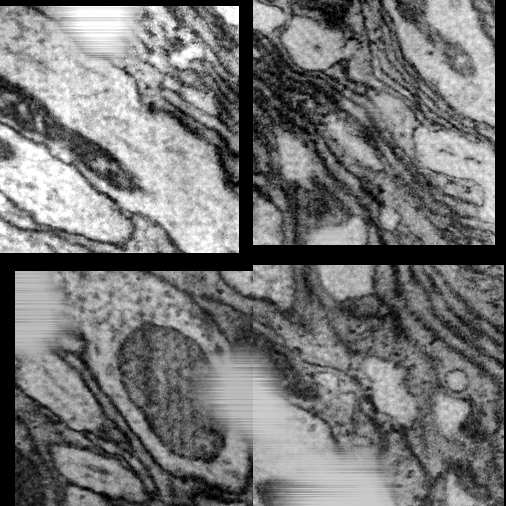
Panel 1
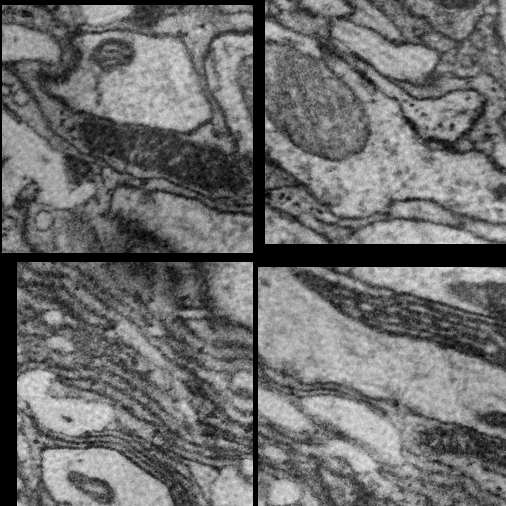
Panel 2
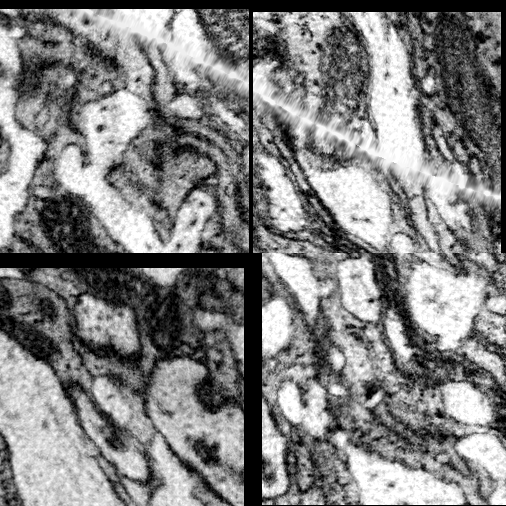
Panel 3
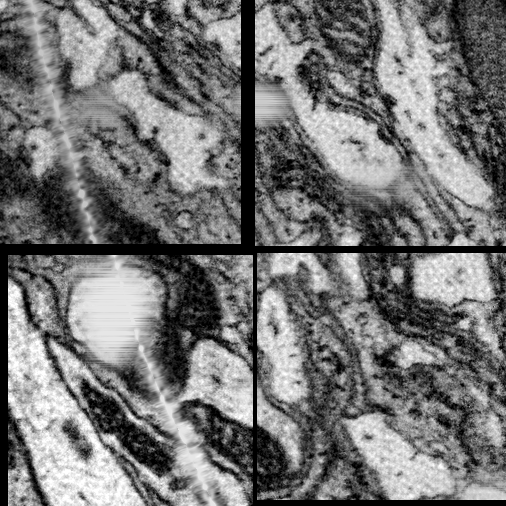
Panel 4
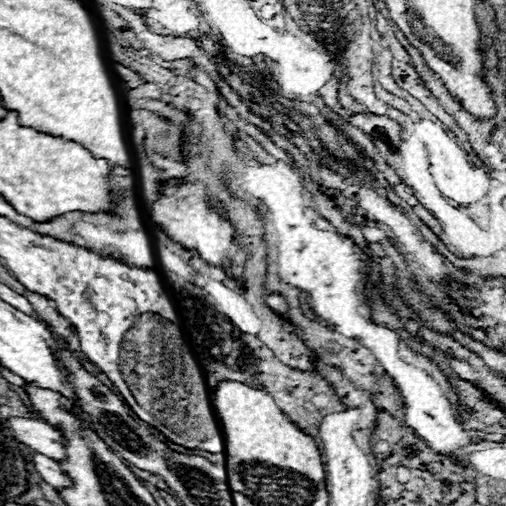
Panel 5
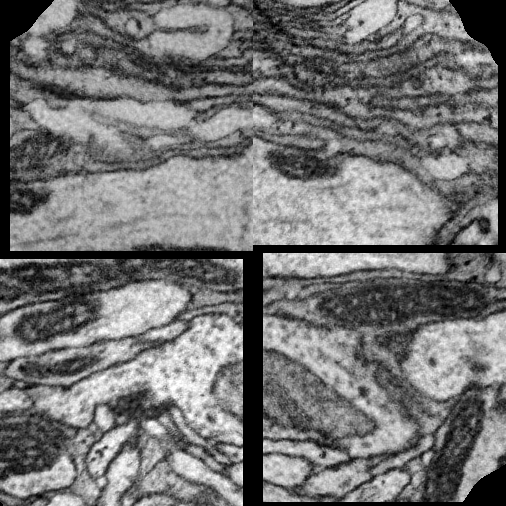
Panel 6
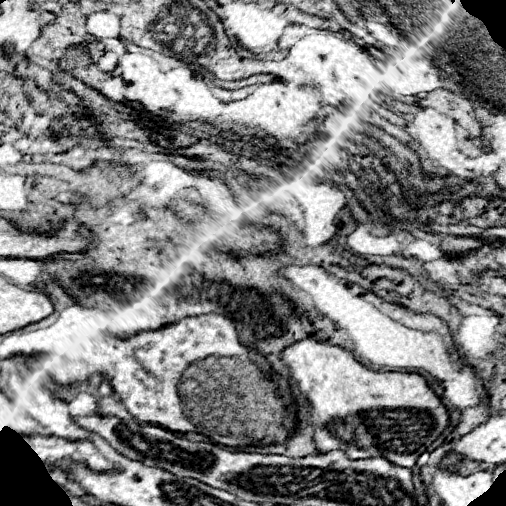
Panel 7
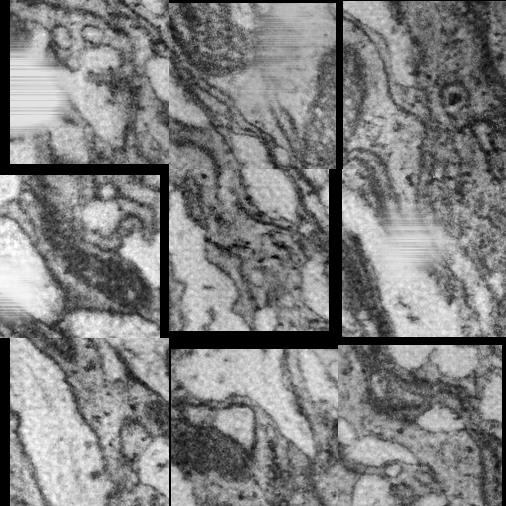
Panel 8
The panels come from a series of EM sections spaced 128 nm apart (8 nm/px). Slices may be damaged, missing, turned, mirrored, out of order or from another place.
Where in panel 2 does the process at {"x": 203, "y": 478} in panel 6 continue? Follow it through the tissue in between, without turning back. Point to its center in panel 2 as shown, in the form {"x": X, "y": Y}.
{"x": 366, "y": 14}

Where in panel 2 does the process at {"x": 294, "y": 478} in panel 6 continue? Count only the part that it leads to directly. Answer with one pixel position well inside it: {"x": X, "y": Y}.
{"x": 415, "y": 63}

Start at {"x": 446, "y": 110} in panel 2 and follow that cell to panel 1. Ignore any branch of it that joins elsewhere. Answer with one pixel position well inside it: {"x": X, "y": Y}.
{"x": 72, "y": 345}

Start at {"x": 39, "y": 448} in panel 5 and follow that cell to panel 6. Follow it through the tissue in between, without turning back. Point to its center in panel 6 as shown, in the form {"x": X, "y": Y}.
{"x": 338, "y": 483}

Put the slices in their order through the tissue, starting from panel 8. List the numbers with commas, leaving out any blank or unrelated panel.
8, 3, 4, 7, 5, 1, 2, 6

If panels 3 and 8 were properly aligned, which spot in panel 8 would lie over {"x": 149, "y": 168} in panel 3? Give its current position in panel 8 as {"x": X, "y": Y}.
{"x": 155, "y": 153}

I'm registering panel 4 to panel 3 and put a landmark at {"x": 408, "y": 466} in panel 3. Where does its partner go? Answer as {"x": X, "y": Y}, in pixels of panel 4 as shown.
{"x": 399, "y": 448}

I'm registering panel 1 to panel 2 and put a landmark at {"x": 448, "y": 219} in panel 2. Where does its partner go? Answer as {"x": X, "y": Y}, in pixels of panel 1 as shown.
{"x": 56, "y": 227}

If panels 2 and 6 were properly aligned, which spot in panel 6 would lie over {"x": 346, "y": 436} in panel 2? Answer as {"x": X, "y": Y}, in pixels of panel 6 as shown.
{"x": 112, "y": 130}

